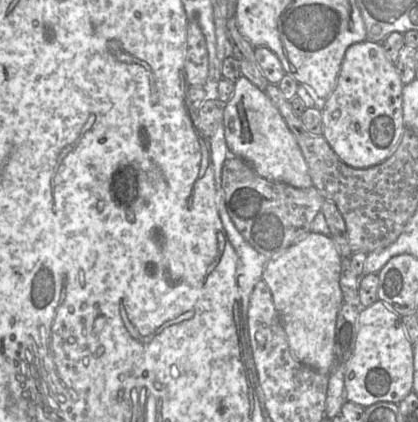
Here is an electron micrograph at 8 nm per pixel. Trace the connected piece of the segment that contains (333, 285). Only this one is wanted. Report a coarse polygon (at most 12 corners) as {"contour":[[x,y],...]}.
{"contour":[[330,236],[267,261],[293,356],[330,374],[344,303]]}

